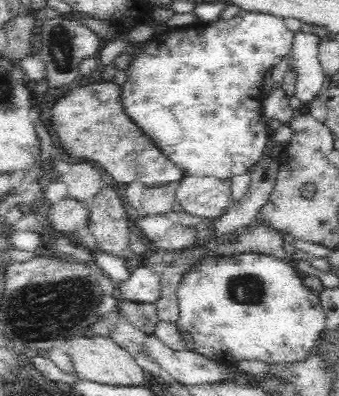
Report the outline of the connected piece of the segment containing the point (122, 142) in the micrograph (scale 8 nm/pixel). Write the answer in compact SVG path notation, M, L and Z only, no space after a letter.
M97 80L92 85L74 87L72 93L60 99L54 107L52 123L72 157L84 159L84 162L97 162L118 184L128 185L134 181L142 181L145 186L150 187L179 183L186 176L185 170L154 145L150 137L129 117L124 105L122 85L114 80L106 82Z

